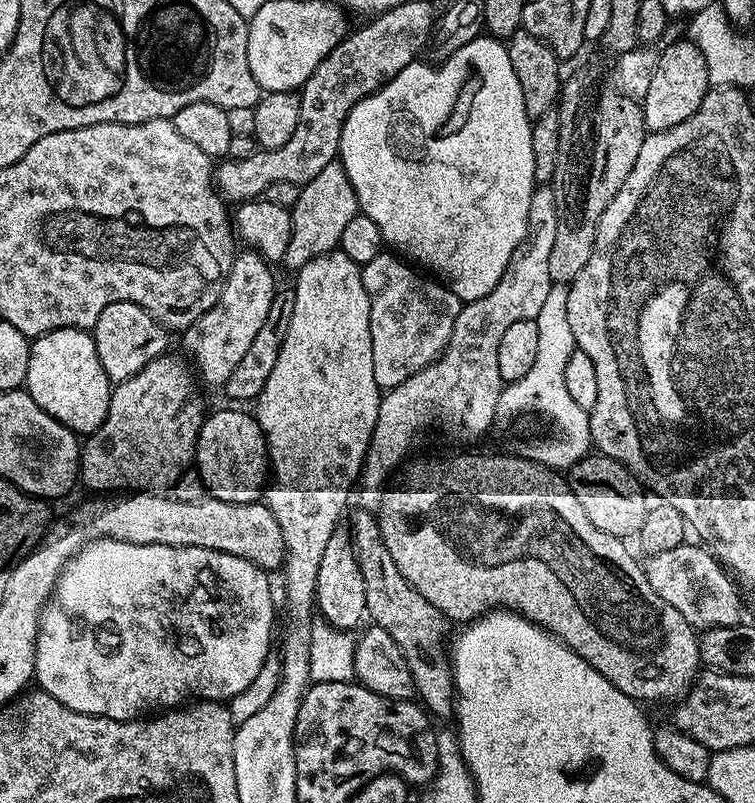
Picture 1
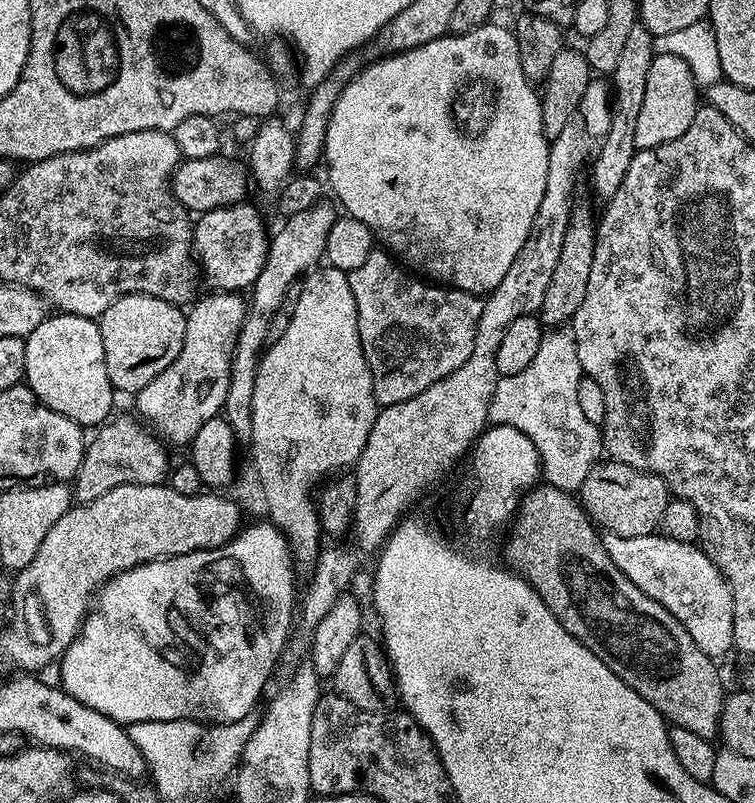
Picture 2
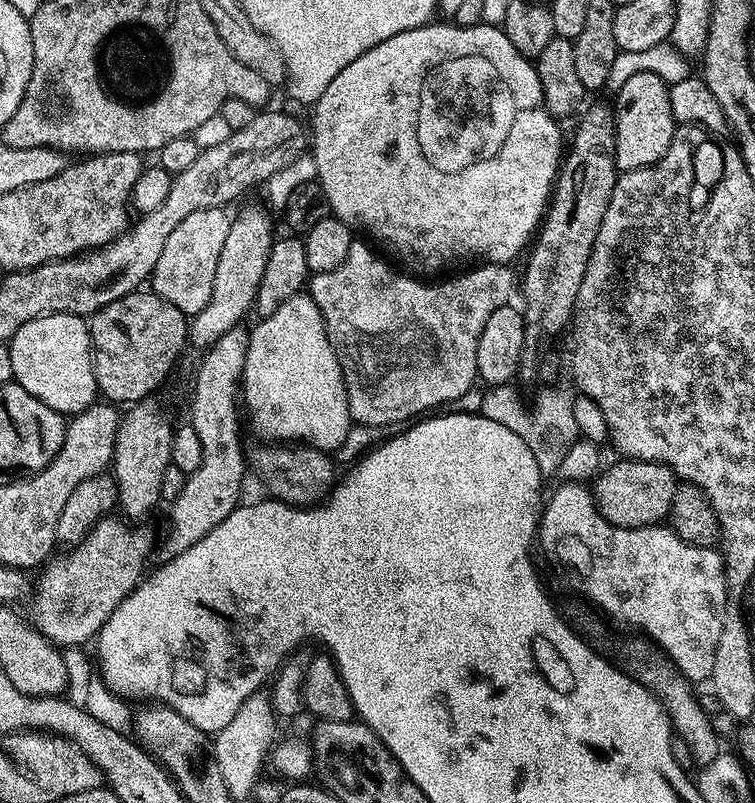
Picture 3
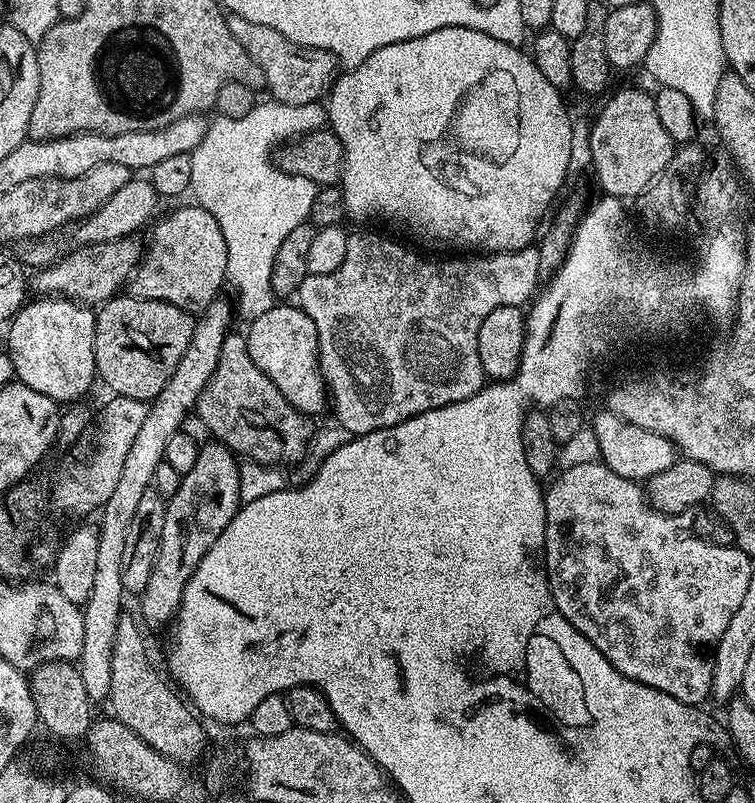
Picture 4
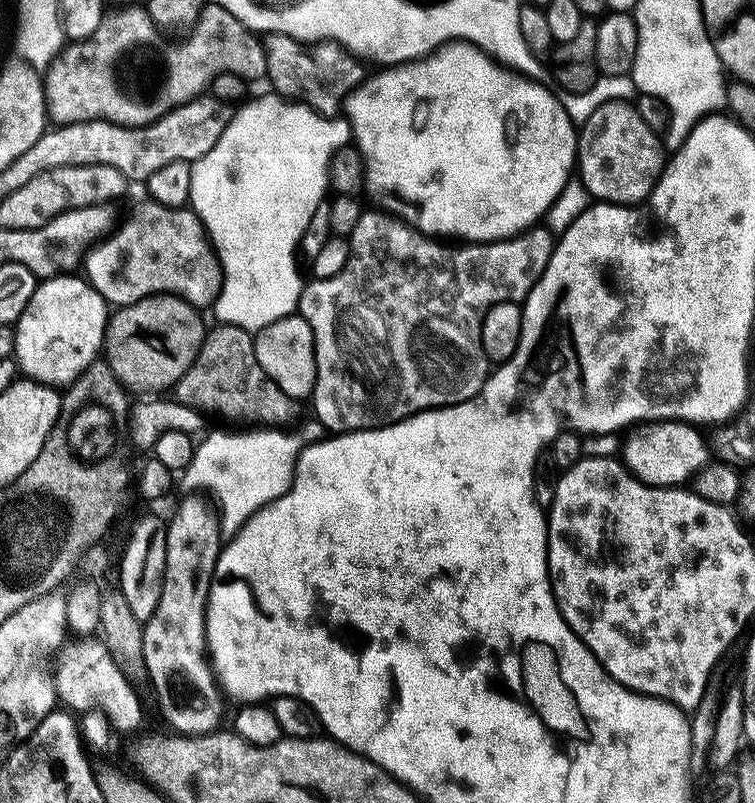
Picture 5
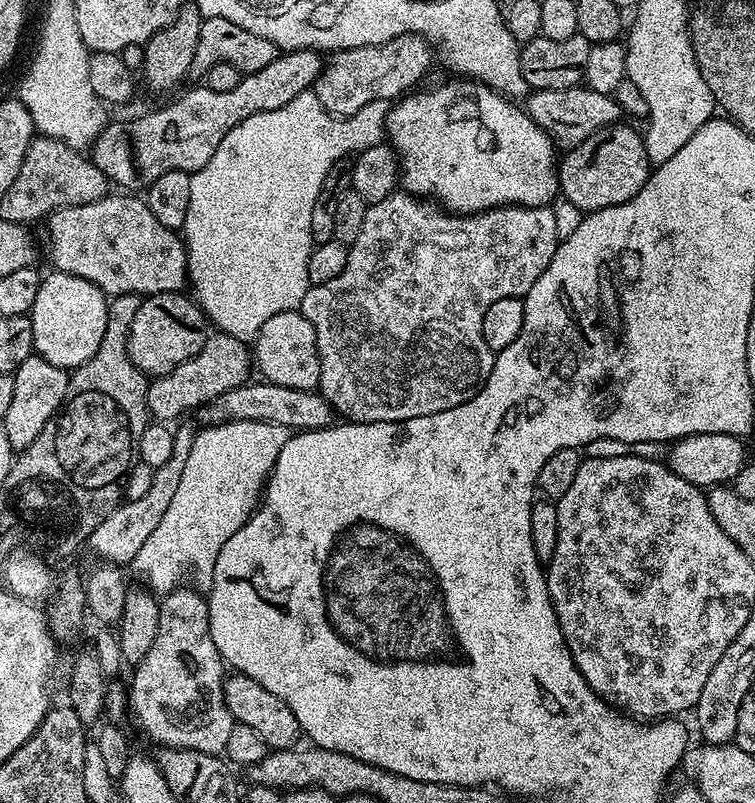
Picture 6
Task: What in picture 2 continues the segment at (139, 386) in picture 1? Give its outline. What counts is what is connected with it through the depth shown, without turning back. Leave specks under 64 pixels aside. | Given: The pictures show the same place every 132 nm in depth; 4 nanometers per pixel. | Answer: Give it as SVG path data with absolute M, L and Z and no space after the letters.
M118 416L109 419L97 431L101 432L93 440L91 437L87 441L84 457L74 477L76 504L94 502L94 498L102 498L102 494L129 482L158 484L169 475L170 463L167 454L160 452L161 441L156 438L144 440L145 425L139 419L136 421L128 416Z

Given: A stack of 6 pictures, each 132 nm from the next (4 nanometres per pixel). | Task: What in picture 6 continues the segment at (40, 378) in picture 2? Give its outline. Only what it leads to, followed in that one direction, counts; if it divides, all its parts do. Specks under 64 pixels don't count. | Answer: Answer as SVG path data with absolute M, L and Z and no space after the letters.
M55 270L49 273L40 281L38 298L34 298L30 313L34 330L32 346L35 355L50 362L50 366L74 370L94 358L94 350L98 350L102 342L109 297L97 284L92 284L86 278Z

